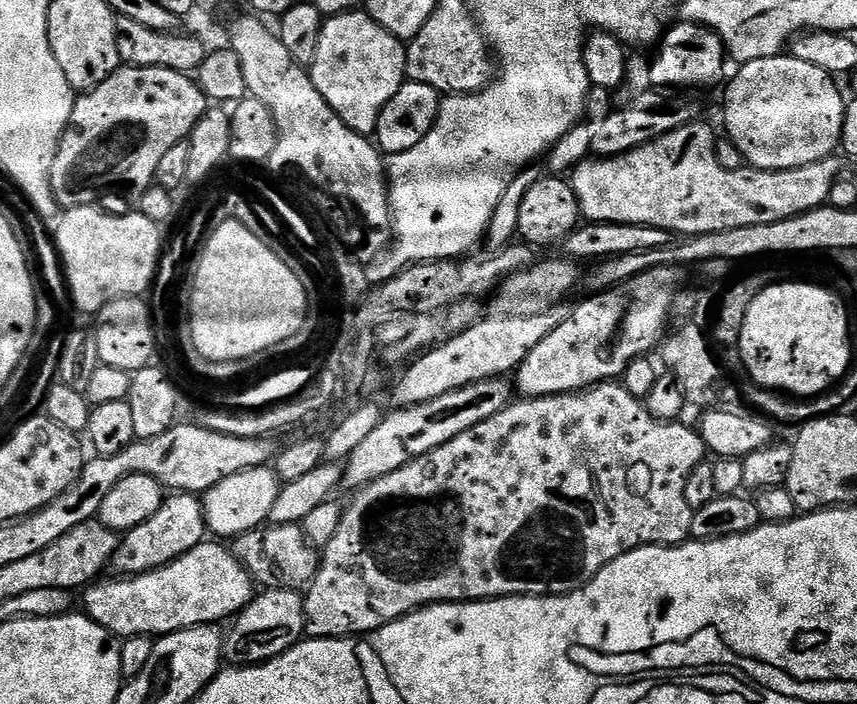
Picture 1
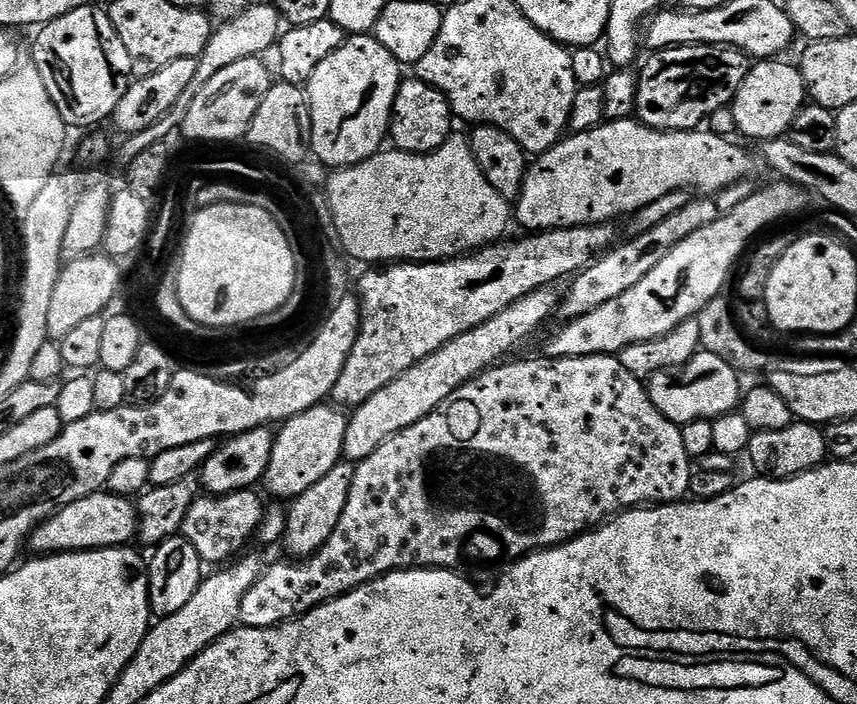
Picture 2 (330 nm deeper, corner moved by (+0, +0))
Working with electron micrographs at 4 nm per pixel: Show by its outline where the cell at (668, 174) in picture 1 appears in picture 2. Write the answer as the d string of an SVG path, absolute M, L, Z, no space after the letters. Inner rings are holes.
M636 118L610 120L589 132L565 135L550 151L539 153L531 161L520 199L514 204L515 219L517 216L528 230L606 224L615 221L615 216L635 214L642 206L650 206L650 202L674 190L686 188L696 194L715 194L735 184L751 181L756 172L757 153L755 156L747 152L736 142L726 136L716 136L710 130L659 132L656 128L647 128Z

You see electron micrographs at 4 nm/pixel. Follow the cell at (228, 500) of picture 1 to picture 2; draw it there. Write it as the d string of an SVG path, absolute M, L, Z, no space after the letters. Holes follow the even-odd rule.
M327 403L306 410L292 420L283 421L275 433L276 441L264 471L263 487L266 486L274 495L281 496L284 502L291 502L310 490L318 478L330 474L330 470L341 463L347 425L348 416L339 407Z

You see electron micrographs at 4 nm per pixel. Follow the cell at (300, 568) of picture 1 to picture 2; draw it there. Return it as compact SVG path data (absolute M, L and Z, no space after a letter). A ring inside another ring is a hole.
M247 488L241 492L231 492L225 496L215 497L211 494L201 494L197 496L194 506L190 506L190 511L186 514L186 522L182 535L194 550L198 550L200 559L208 566L224 566L234 557L237 557L251 540L259 533L260 522L264 517L265 501L260 501L259 491Z

